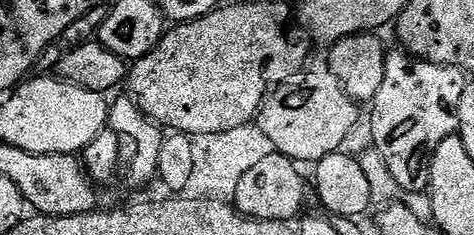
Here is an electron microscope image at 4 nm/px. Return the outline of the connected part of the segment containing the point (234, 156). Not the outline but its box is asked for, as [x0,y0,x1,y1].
[188,124,275,203]

